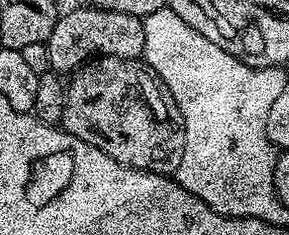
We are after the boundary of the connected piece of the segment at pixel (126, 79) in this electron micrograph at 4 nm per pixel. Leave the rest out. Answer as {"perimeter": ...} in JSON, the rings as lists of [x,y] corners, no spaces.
{"perimeter":[[[93,58],[67,80],[63,130],[139,171],[175,176],[182,165],[184,122],[166,85],[140,59]]]}

